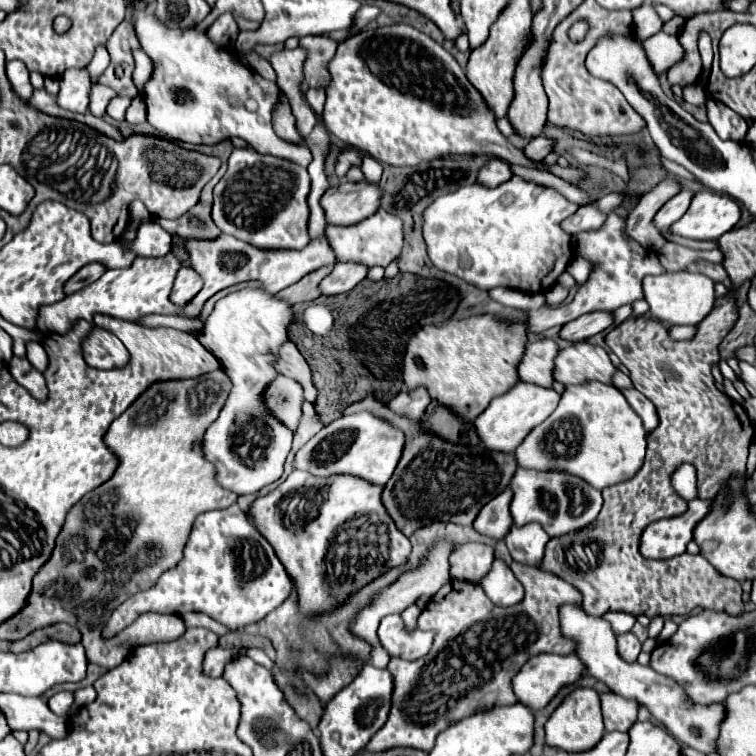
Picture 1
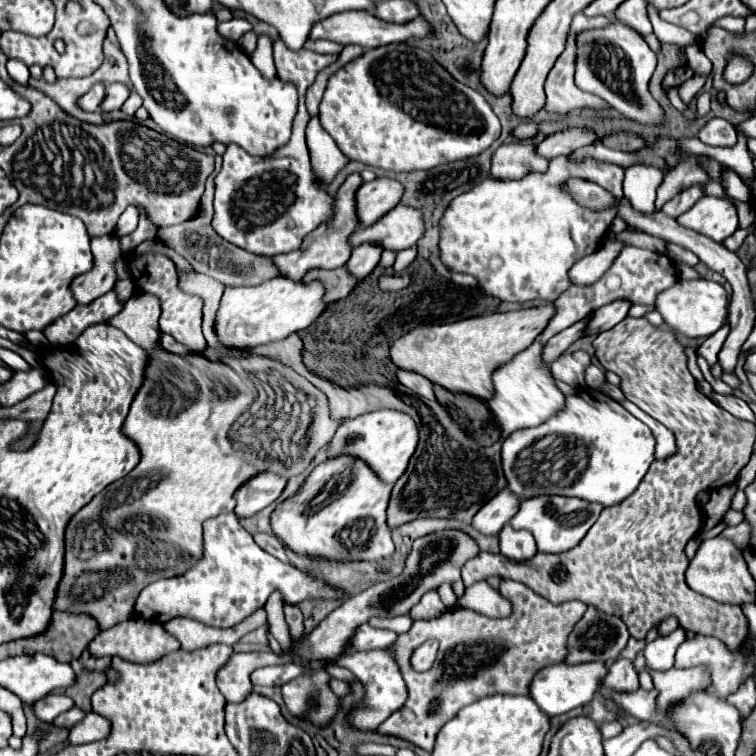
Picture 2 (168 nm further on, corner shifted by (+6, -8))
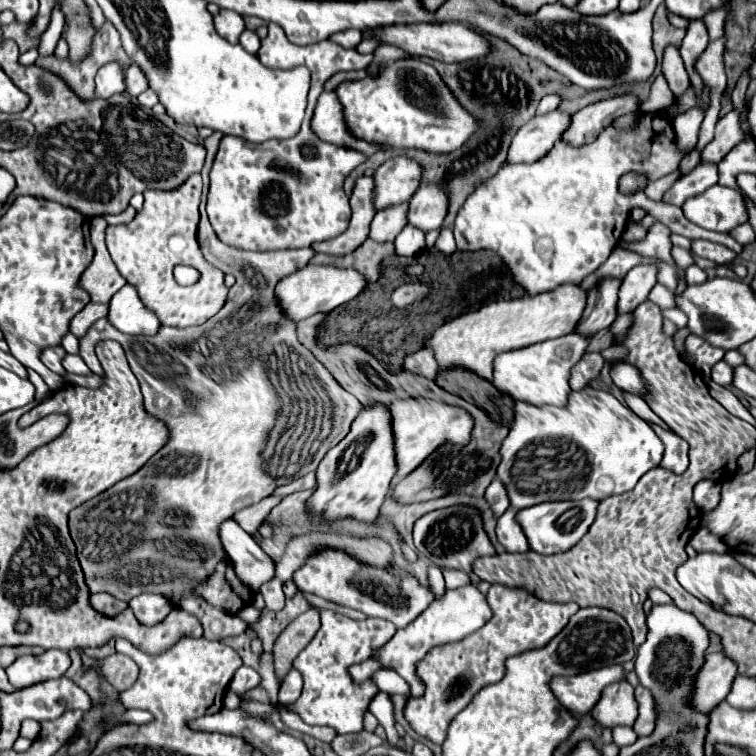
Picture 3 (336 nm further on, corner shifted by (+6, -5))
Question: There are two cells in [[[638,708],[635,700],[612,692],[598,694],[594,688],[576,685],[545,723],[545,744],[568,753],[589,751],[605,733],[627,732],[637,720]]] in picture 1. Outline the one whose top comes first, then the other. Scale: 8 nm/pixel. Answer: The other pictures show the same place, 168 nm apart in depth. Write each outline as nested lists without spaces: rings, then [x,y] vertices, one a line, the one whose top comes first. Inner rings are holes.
[[[576,685],[545,723],[545,744],[568,753],[584,752],[592,749],[605,735],[601,702],[594,688]]]
[[[612,692],[599,694],[605,733],[627,732],[638,717],[639,704]]]

